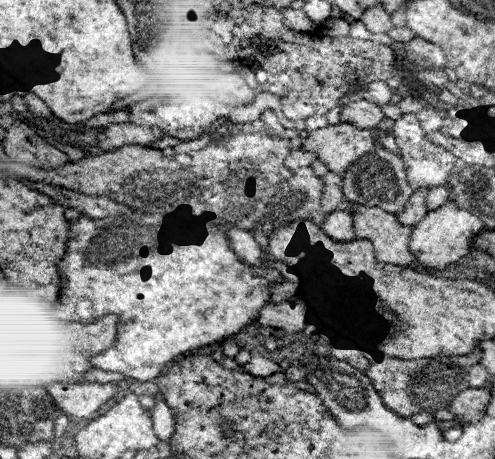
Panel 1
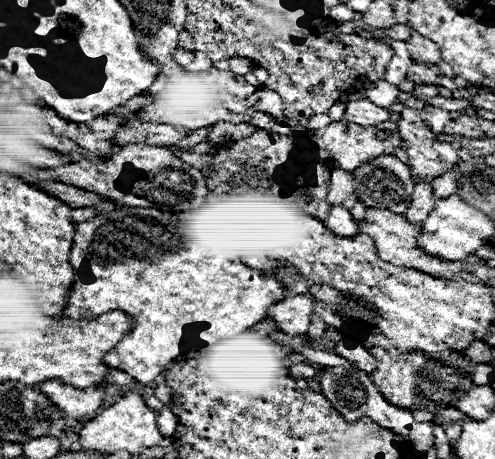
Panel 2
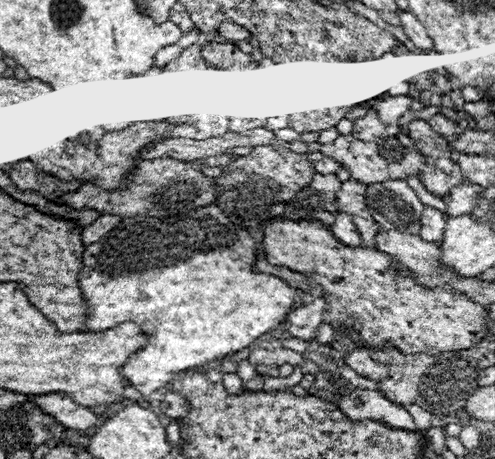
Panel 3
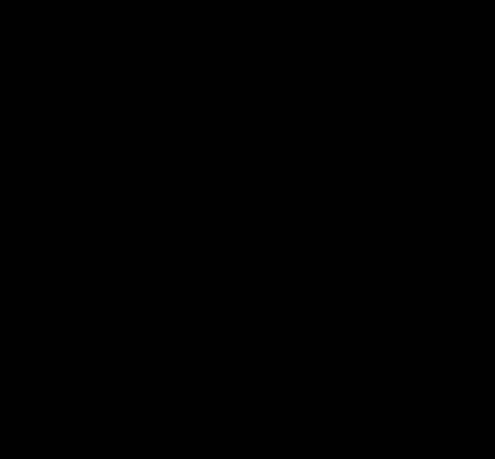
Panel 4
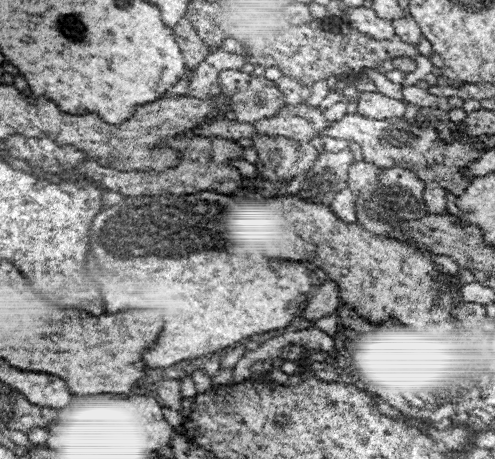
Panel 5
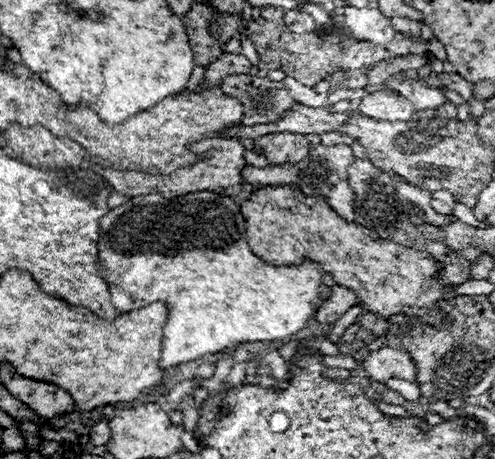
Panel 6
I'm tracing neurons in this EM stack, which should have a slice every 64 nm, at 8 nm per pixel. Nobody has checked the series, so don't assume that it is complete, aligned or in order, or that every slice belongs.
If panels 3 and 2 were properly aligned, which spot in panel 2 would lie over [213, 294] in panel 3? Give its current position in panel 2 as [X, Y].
[211, 286]

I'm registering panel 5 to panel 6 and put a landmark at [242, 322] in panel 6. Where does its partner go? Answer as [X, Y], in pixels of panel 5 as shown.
[244, 320]

